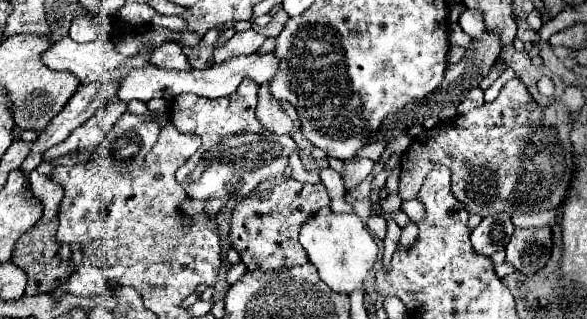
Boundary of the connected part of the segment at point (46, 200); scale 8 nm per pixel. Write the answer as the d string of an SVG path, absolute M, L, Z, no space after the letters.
M35 170L29 174L29 186L31 186L31 192L35 192L35 196L41 200L41 204L45 208L43 220L39 220L45 224L45 220L51 220L57 214L59 202L63 198L63 188L59 188L59 184L51 182L47 176L43 176Z

